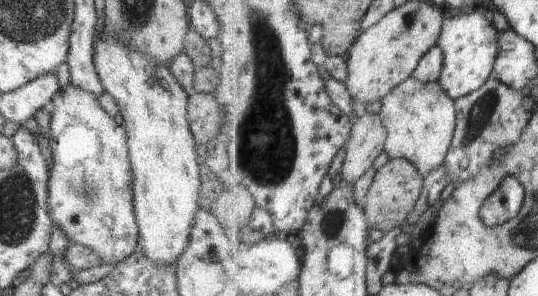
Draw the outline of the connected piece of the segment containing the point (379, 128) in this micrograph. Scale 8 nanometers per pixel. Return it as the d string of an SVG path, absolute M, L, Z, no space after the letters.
M366 113L361 117L355 116L351 134L342 178L355 186L386 151L389 132L381 114Z

